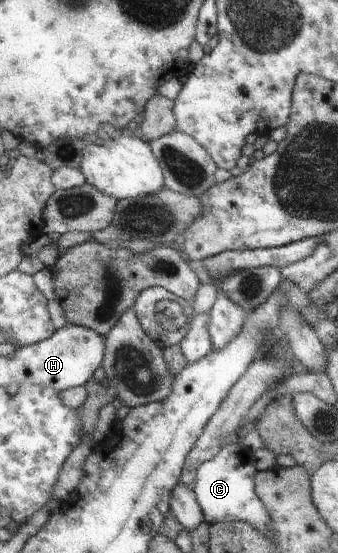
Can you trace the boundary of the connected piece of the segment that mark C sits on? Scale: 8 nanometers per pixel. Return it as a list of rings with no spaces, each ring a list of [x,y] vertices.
[[[230,437],[220,445],[221,450],[203,463],[197,471],[193,494],[202,513],[204,521],[210,525],[214,522],[245,521],[252,526],[261,526],[265,518],[264,508],[255,492],[255,475],[257,474],[254,452],[240,442],[240,437]]]

